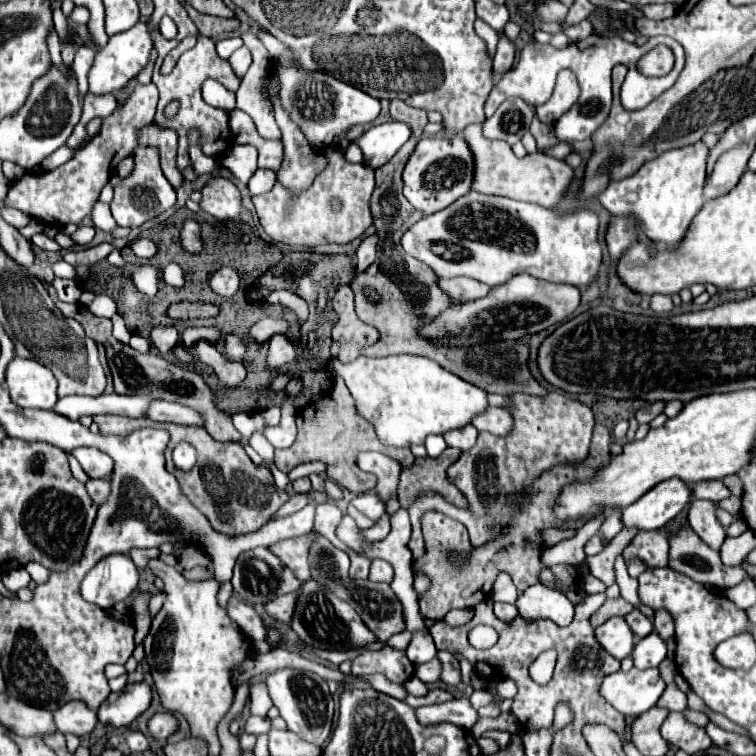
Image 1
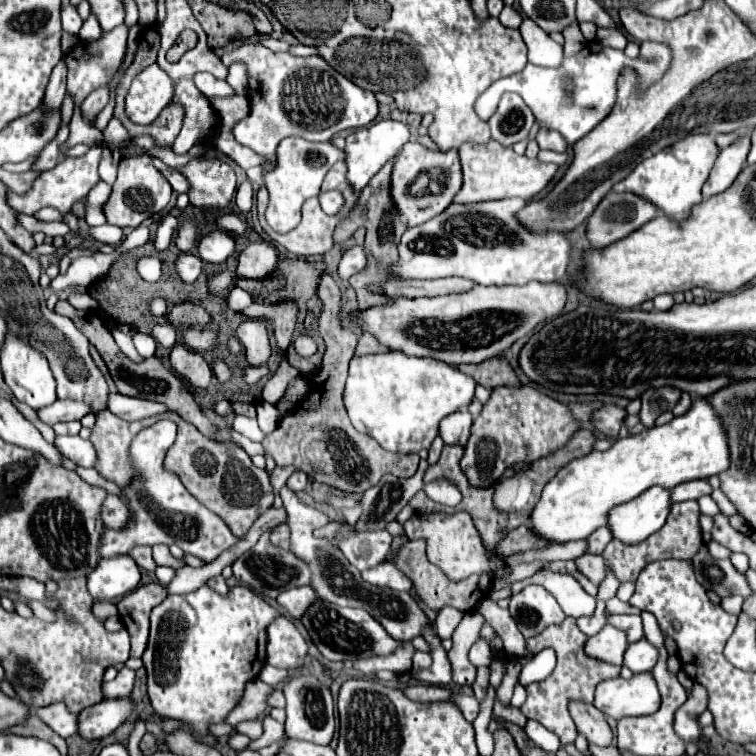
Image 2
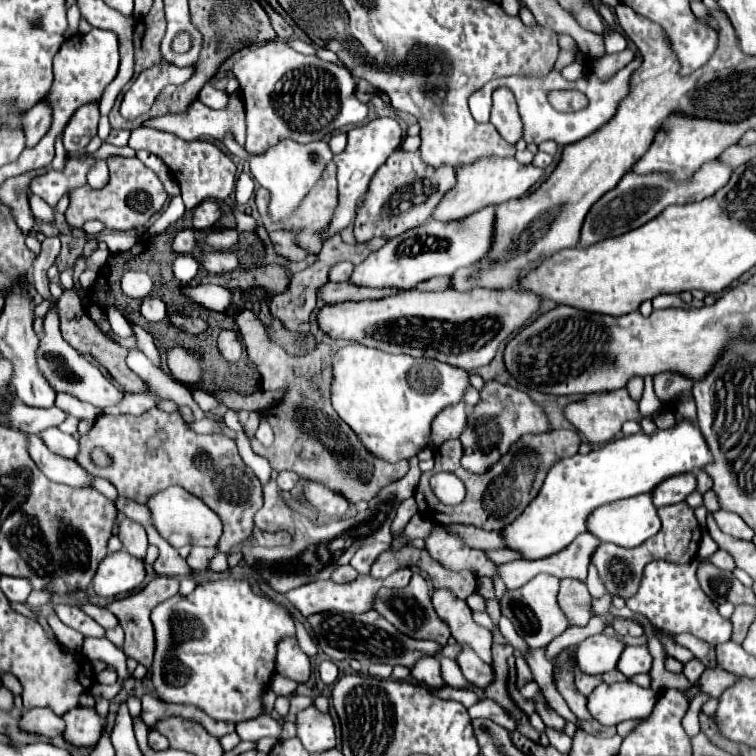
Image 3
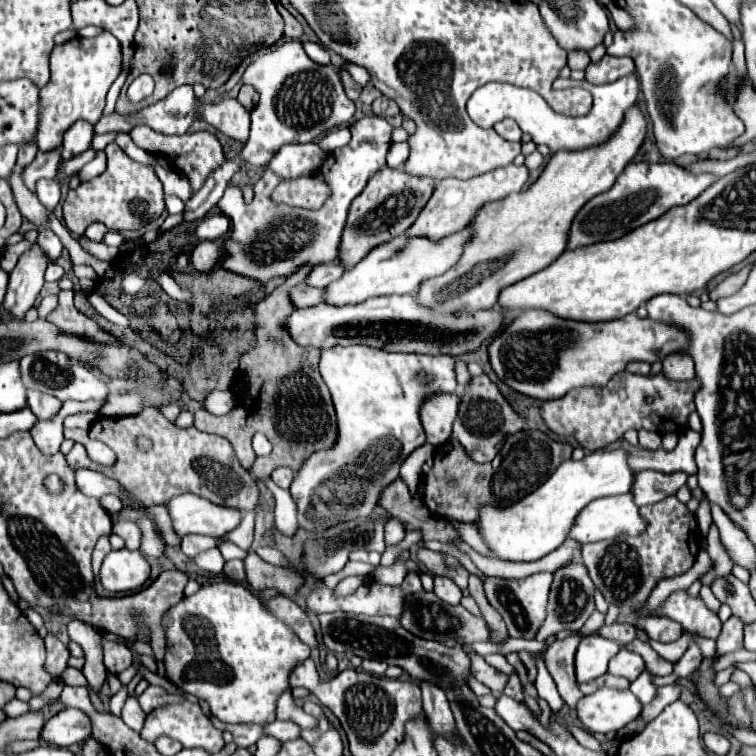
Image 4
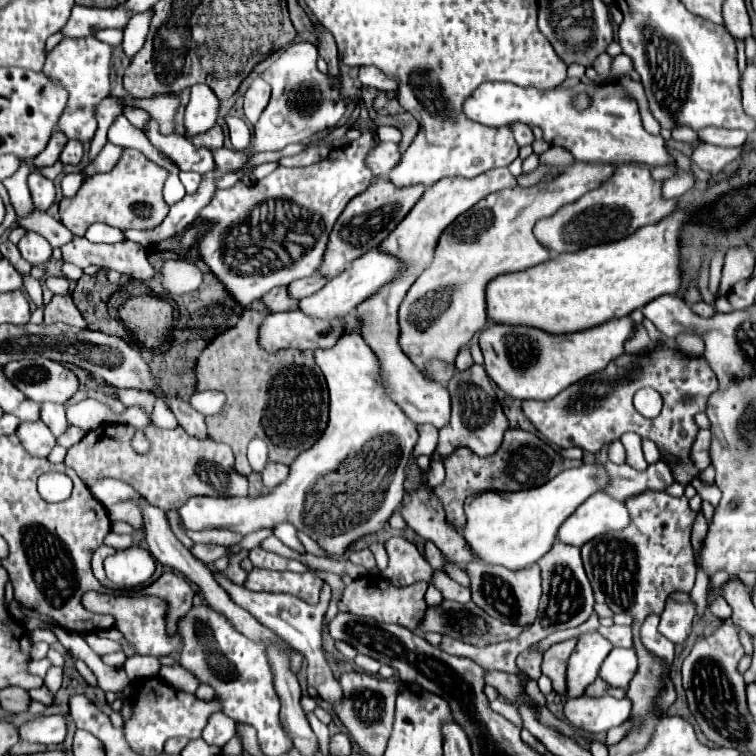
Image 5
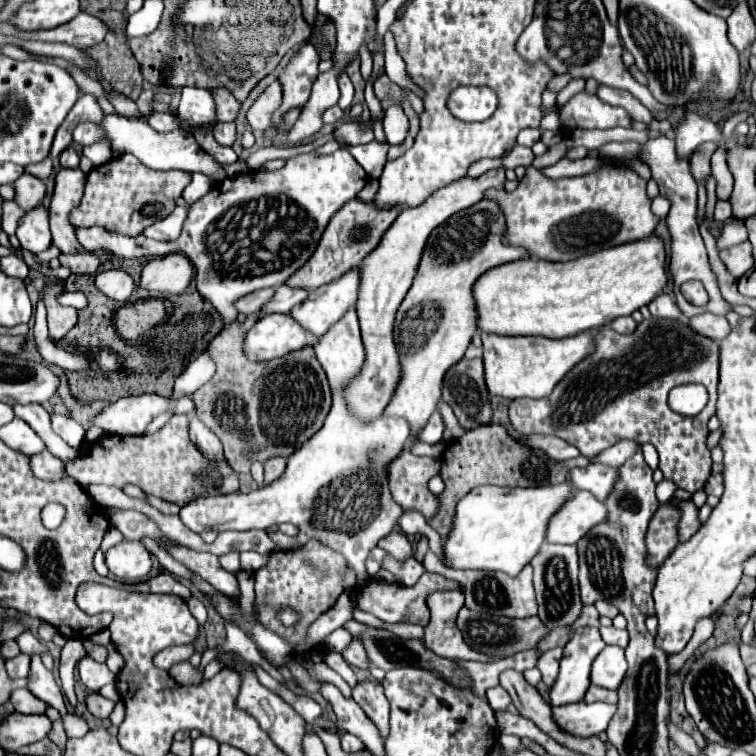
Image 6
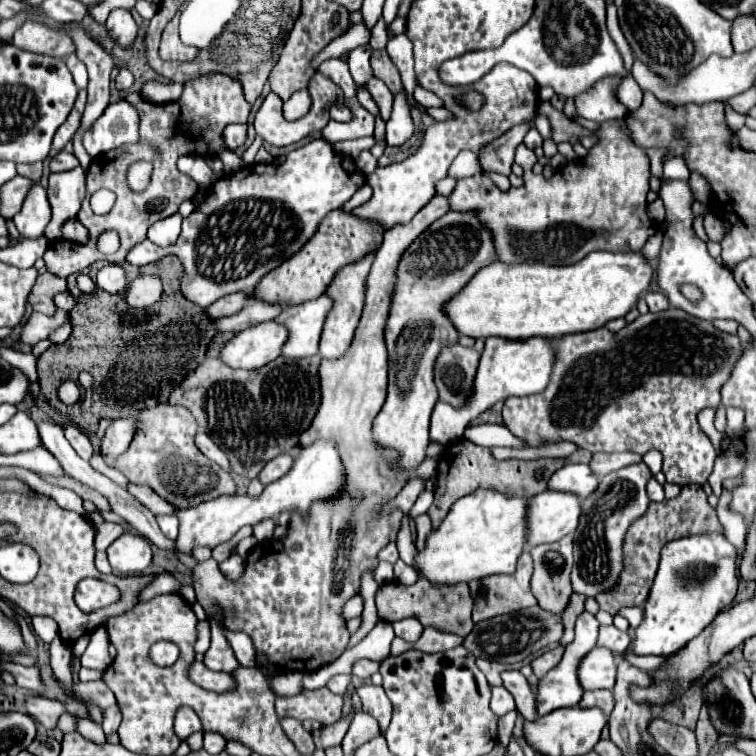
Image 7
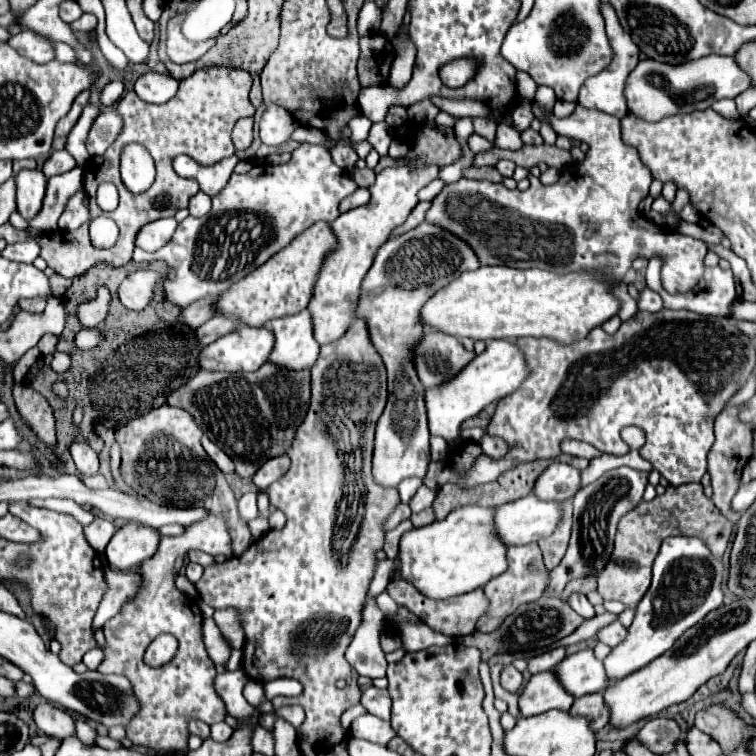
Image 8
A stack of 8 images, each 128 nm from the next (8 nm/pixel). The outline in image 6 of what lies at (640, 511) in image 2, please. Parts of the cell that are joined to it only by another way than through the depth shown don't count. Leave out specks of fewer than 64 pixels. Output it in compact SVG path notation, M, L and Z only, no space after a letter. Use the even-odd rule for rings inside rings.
M576 490L574 498L550 518L546 540L552 544L576 544L592 526L606 520L606 506L592 494Z

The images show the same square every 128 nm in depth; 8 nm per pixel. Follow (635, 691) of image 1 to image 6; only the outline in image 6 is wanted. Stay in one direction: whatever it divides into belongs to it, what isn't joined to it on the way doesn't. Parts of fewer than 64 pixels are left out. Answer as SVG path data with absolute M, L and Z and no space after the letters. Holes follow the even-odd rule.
M576 702L576 704L552 708L552 718L560 730L566 730L568 734L574 734L580 738L588 738L604 732L614 712L616 712L614 704Z

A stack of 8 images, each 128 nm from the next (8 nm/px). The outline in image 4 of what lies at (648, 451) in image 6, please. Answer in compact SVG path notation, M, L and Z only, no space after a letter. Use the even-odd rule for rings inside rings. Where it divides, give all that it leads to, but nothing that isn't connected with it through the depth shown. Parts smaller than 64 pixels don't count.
M644 432L644 434L638 434L638 438L640 438L640 446L646 448L646 450L658 450L658 448L662 448L662 438L658 434Z

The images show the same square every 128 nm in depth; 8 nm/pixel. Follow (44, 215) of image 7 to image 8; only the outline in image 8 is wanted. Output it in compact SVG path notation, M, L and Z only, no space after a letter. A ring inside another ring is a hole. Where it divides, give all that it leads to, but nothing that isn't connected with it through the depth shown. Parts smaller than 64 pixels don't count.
M20 170L18 174L14 174L14 180L16 180L18 210L26 220L30 220L42 208L46 176L40 170Z

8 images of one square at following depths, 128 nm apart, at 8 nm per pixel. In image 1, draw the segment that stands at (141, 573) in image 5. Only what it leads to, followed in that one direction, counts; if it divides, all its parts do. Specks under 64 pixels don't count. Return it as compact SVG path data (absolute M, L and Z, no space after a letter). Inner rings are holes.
M110 554L110 556L104 556L88 574L86 578L82 580L82 598L86 602L92 602L96 606L100 606L102 610L108 610L112 608L116 602L122 602L126 600L138 586L138 570L132 562L132 558L128 554Z

